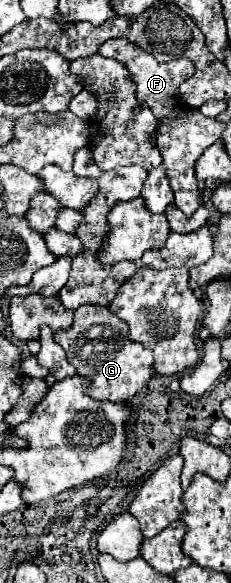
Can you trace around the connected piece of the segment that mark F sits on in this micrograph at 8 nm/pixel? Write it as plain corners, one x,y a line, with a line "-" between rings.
114,38
114,40
104,42
98,52
104,58
114,58
114,60
122,62
124,66
128,66
128,70
132,74
132,80
136,84
136,100
138,100
136,112
140,112
144,106
148,106
156,118
166,118
168,114
174,114
176,106
180,106
178,88
184,80
188,80
194,74
194,64
188,58
158,62
154,56
146,54
144,50
140,50
138,46
134,46
132,42
124,40
124,38

